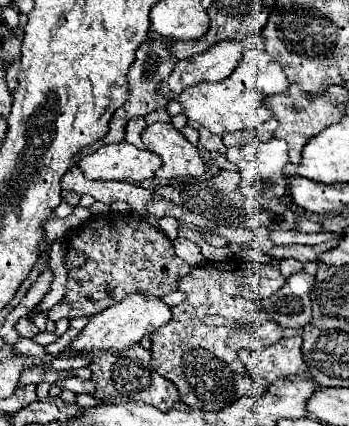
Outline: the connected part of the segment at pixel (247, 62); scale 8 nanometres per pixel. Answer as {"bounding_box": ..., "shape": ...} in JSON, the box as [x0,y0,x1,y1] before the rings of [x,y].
{"bounding_box":[177,49,289,147],"shape":[[[249,49],[243,53],[241,63],[235,67],[235,71],[223,81],[223,83],[199,83],[195,87],[185,89],[177,101],[183,105],[183,115],[187,119],[199,121],[205,129],[209,129],[215,135],[231,135],[241,133],[243,143],[233,147],[243,147],[247,143],[261,142],[254,137],[253,131],[242,131],[241,129],[255,129],[257,125],[263,125],[273,117],[269,111],[265,97],[283,93],[289,87],[289,81],[285,73],[281,71],[281,65],[263,49]]]}

